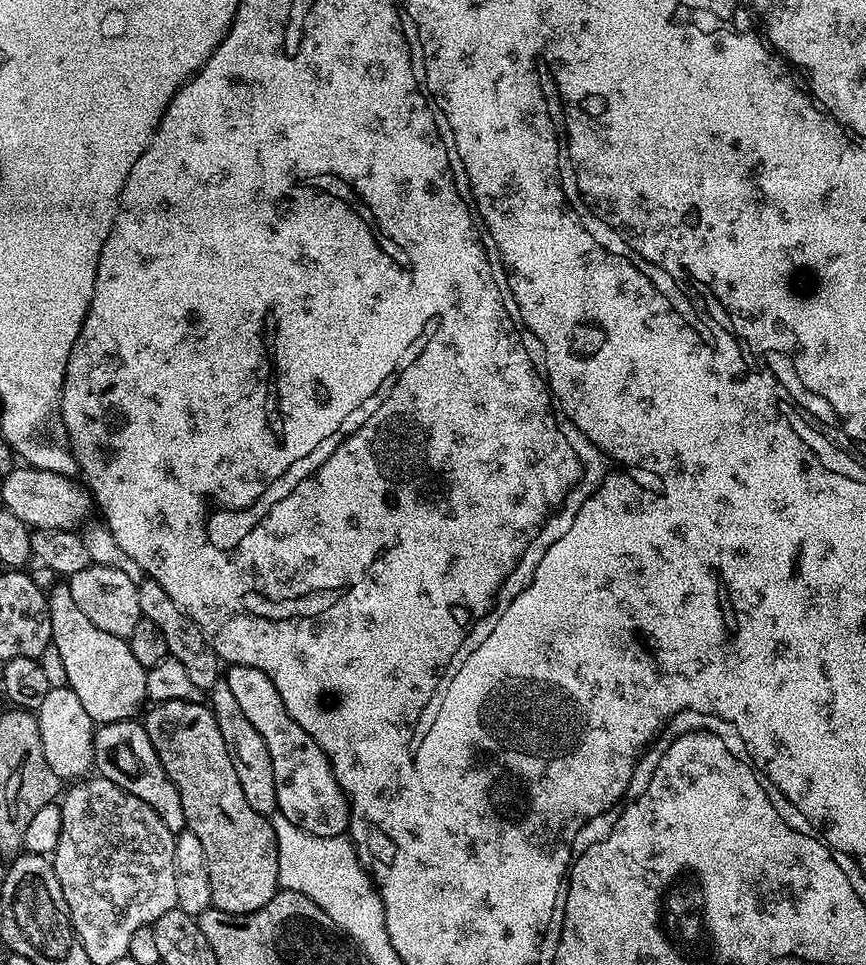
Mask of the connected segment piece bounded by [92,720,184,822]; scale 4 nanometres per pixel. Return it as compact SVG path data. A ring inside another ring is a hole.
M112 720L95 729L92 733L92 745L94 746L95 771L106 777L114 786L122 786L134 798L142 798L158 818L169 822L183 821L184 811L182 802L178 798L178 790L174 782L166 774L158 754L148 737L147 727L136 720Z

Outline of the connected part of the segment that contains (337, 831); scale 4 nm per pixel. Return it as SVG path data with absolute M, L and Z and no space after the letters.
M227 665L222 676L226 686L230 686L238 710L246 716L250 726L262 736L266 742L266 750L270 752L272 775L270 783L276 791L276 804L279 815L290 818L294 826L306 830L315 836L343 836L348 830L348 818L352 809L348 807L348 795L338 786L338 778L334 778L334 770L318 742L290 718L286 706L282 706L282 698L278 690L274 690L274 682L262 674L262 670L254 670L254 666Z

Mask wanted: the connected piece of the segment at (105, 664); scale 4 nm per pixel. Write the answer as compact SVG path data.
M56 582L47 597L52 644L66 666L67 687L85 698L130 695L132 671L137 671L138 665L129 641L122 636L106 634L106 630L98 630L98 626L94 626L94 622L82 614L78 602L74 602L74 594L70 594L67 583Z

